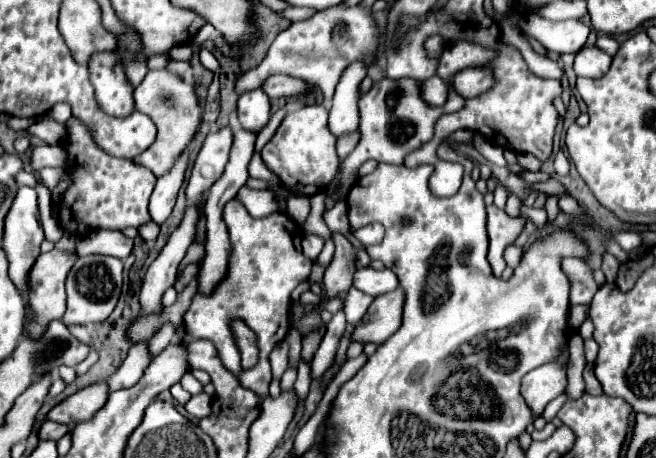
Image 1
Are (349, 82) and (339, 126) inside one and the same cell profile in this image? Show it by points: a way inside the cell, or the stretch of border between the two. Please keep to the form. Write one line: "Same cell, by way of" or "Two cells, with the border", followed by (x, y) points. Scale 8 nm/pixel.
Same cell, by way of (338, 124)

